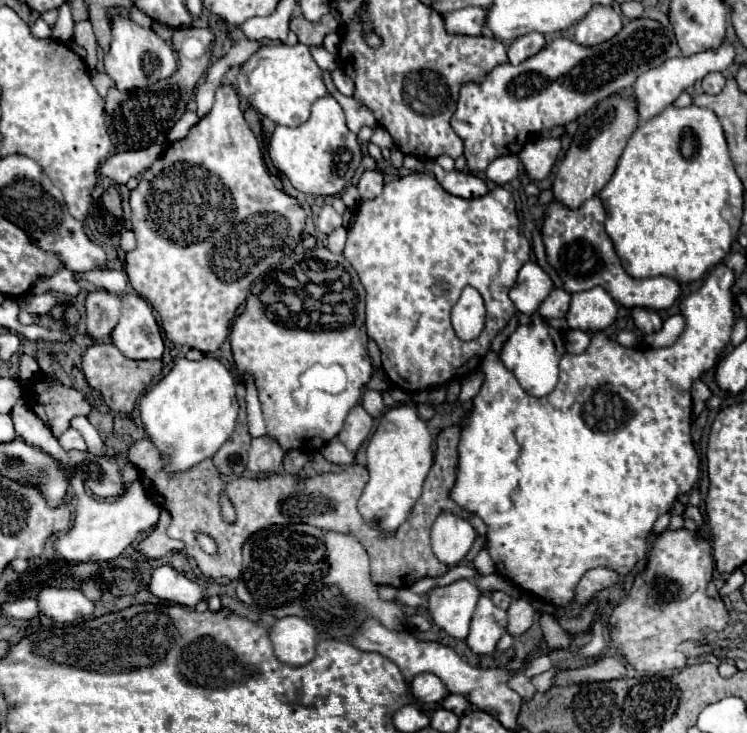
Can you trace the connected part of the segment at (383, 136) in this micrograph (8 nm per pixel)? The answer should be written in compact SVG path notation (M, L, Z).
M379 125L375 128L370 141L376 144L381 149L390 149L394 145L390 134L386 131L385 128L382 128L382 126Z

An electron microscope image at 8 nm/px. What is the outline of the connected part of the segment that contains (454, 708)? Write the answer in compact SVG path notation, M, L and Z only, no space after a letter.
M448 694L444 700L442 700L442 708L454 712L456 716L462 716L464 710L468 706L468 700L464 696L458 696L458 694Z

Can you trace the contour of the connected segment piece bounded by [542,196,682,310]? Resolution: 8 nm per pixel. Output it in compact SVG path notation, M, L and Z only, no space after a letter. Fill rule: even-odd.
M598 196L586 200L582 208L568 210L560 202L552 202L546 210L546 222L542 228L542 238L548 254L550 266L560 274L564 282L564 290L574 294L580 290L590 290L594 286L602 286L612 298L626 306L644 306L650 310L666 310L670 308L682 292L682 284L668 276L656 278L632 278L624 272L616 252L612 250L612 240L604 230L606 210Z

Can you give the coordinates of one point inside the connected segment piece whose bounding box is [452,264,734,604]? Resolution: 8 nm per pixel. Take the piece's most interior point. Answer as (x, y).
(573, 480)

